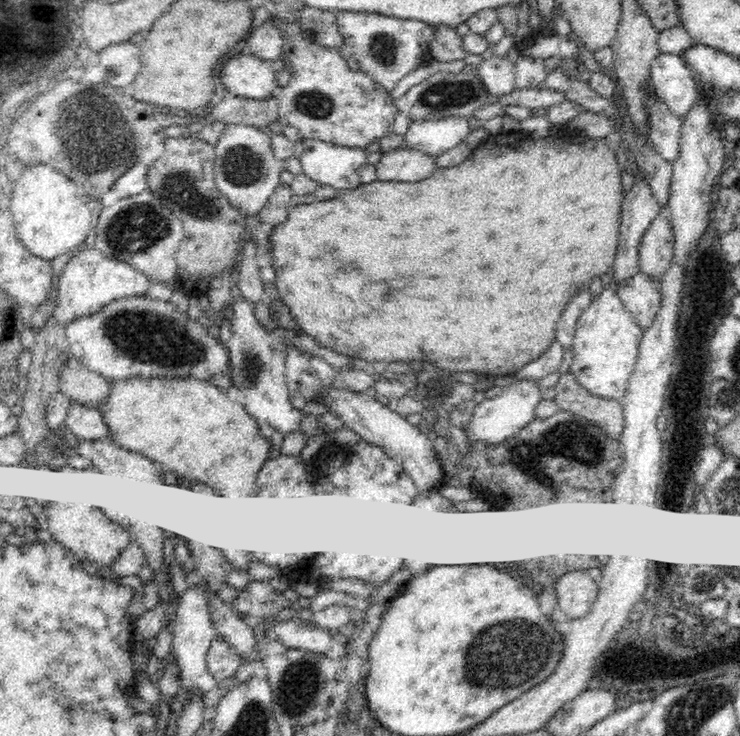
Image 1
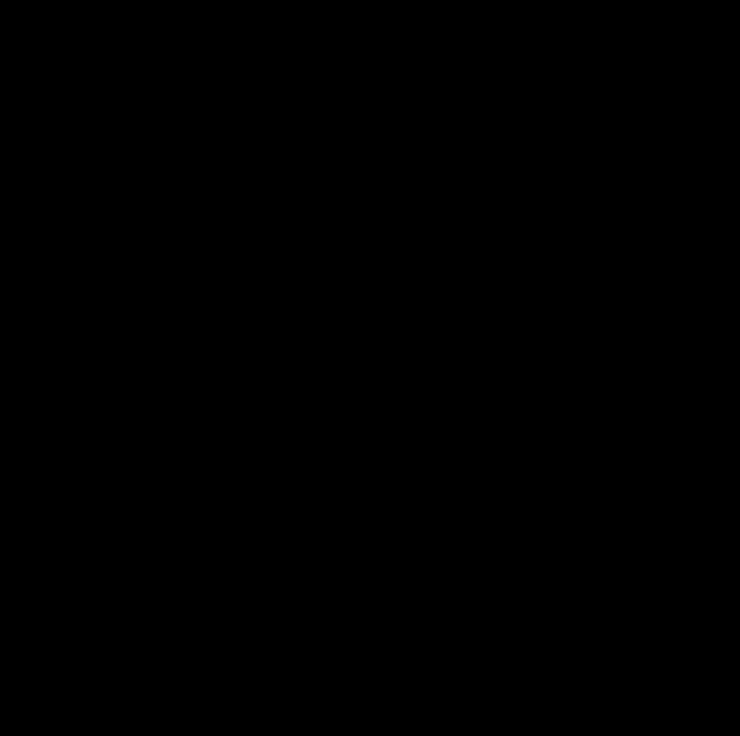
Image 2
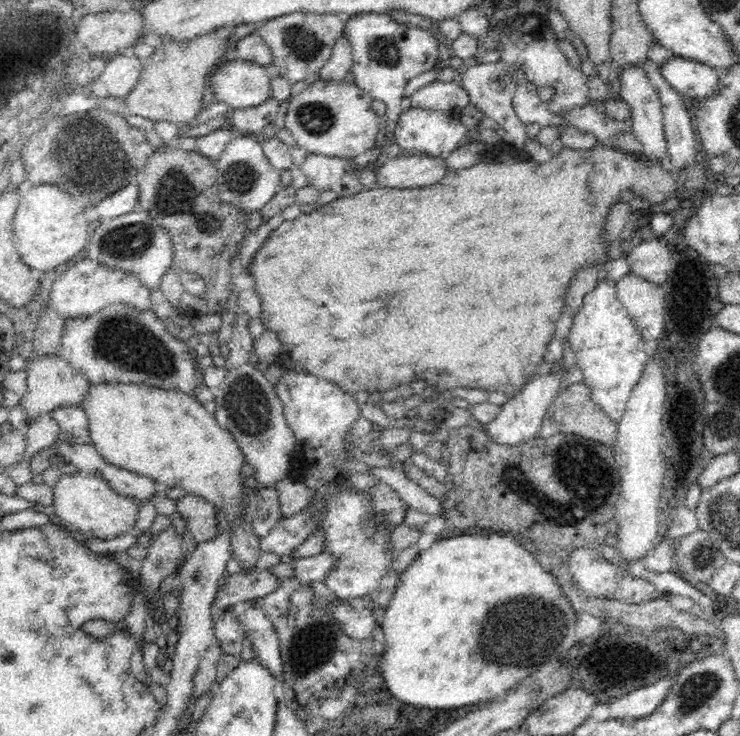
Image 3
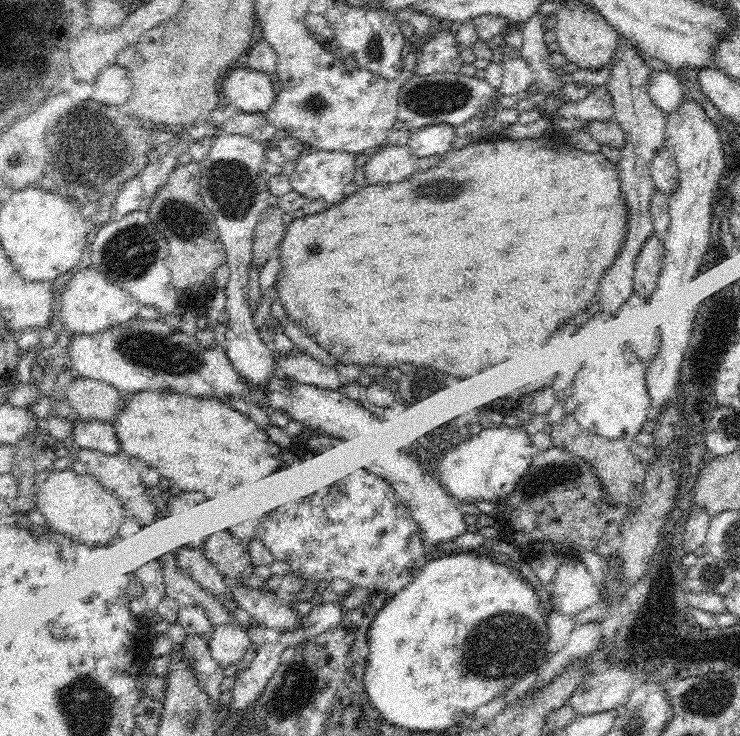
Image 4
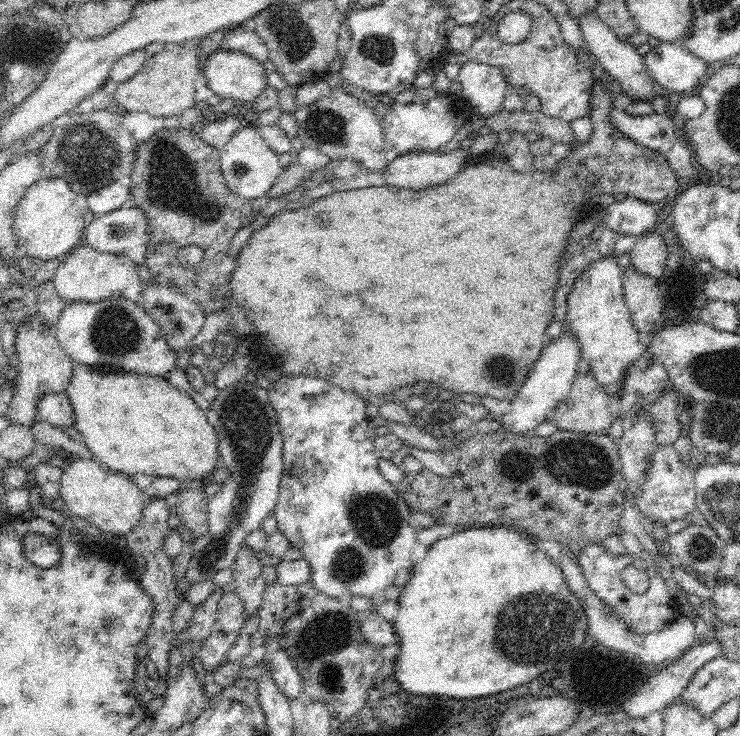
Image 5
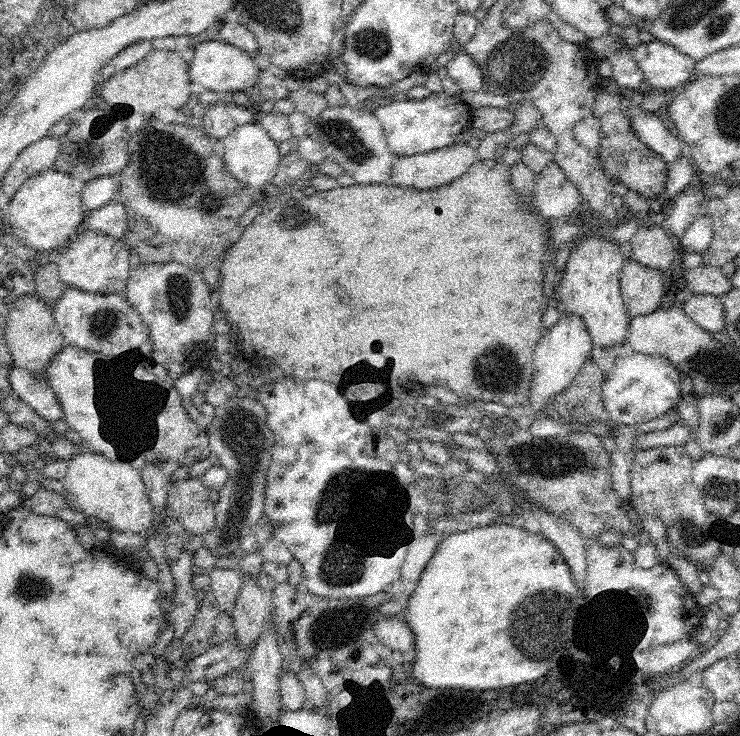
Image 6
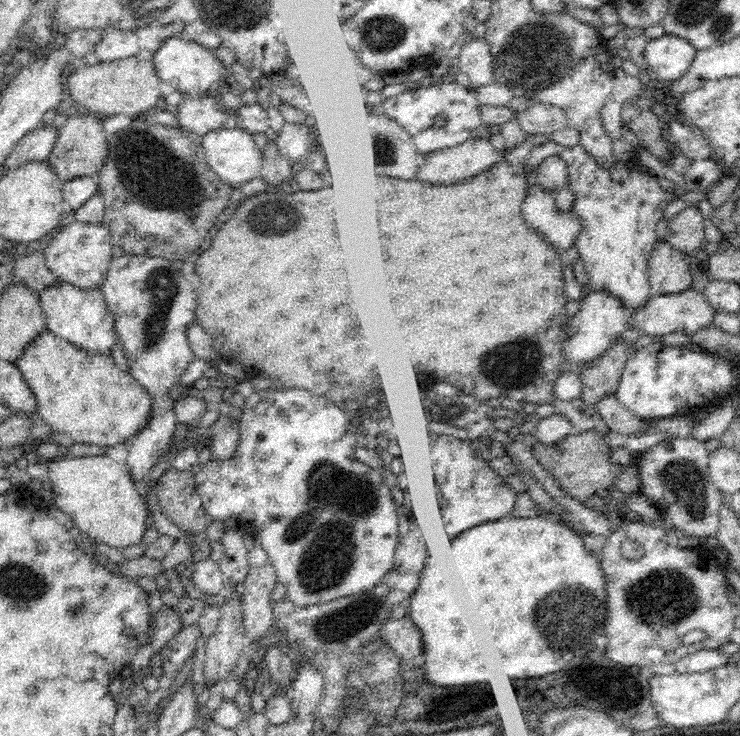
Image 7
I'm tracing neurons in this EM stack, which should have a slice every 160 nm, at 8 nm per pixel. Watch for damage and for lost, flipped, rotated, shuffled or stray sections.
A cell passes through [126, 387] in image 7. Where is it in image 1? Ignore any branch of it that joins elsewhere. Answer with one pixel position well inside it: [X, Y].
[189, 426]

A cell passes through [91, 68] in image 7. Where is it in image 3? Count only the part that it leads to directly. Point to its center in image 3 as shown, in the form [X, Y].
[171, 89]

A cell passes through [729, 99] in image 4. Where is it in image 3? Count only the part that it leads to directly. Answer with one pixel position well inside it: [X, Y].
[697, 81]

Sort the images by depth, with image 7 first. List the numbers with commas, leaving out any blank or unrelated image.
7, 6, 5, 3, 1, 4

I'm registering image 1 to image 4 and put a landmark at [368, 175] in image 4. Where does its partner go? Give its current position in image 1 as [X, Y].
[375, 175]

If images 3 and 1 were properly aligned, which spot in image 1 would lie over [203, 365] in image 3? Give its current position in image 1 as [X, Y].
[206, 339]

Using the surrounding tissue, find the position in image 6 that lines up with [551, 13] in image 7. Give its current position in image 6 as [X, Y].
[535, 18]

